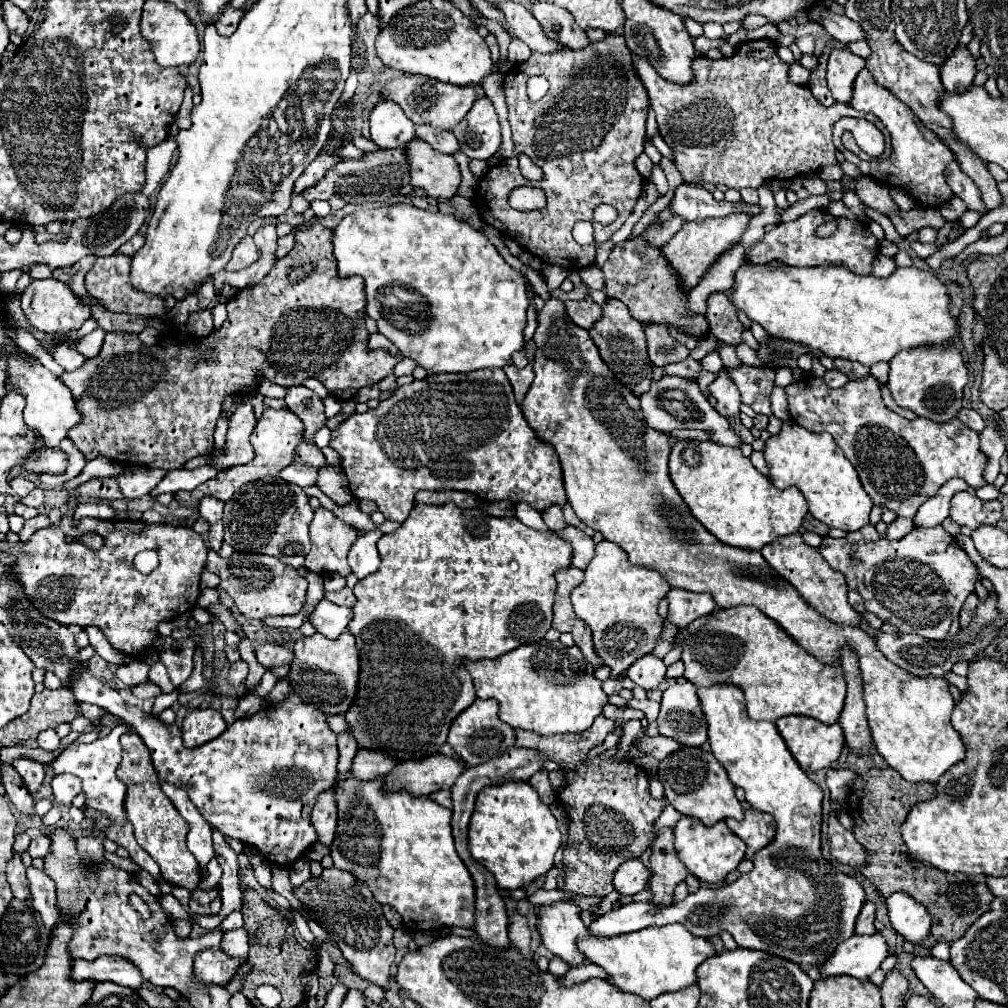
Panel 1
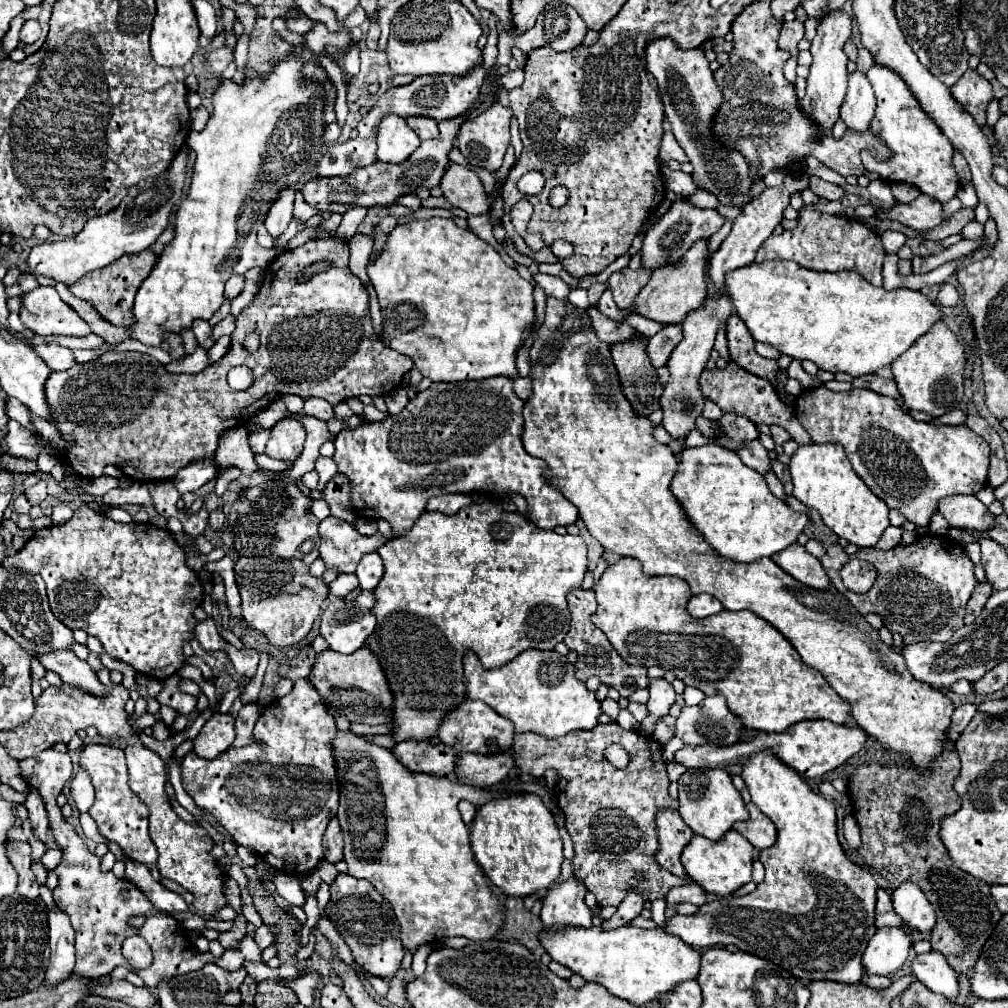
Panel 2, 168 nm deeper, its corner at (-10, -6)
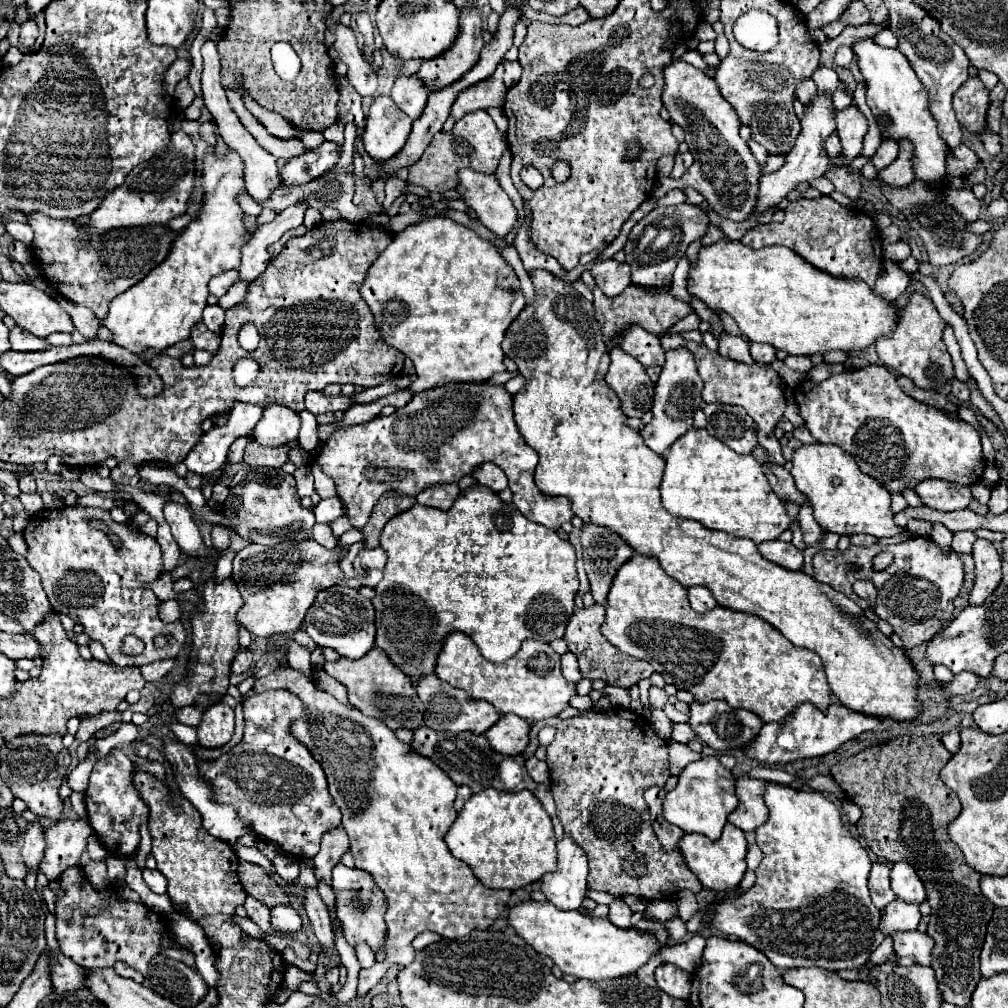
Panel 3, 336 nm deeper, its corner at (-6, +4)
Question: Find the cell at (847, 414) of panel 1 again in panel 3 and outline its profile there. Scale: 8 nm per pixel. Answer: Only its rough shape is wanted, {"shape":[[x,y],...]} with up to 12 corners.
{"shape":[[888,368],[804,380],[810,434],[888,492],[982,478],[980,434]]}

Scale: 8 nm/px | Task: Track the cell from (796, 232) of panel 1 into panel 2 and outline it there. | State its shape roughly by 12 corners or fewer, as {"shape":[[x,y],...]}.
{"shape":[[802,206],[756,262],[852,270],[882,286],[882,240],[862,222]]}

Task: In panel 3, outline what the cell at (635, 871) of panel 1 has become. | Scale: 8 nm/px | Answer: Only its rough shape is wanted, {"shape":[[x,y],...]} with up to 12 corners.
{"shape":[[624,900],[610,904],[608,920],[620,928],[632,926],[632,910]]}

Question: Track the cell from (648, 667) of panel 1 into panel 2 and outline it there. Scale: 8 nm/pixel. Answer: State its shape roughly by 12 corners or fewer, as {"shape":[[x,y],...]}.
{"shape":[[664,678],[650,682],[648,716],[640,728],[654,732],[658,720],[668,716],[676,692]]}

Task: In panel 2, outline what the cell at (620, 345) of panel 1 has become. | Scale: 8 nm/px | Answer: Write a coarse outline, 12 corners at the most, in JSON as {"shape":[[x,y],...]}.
{"shape":[[640,338],[610,346],[636,416],[660,410],[664,386]]}

